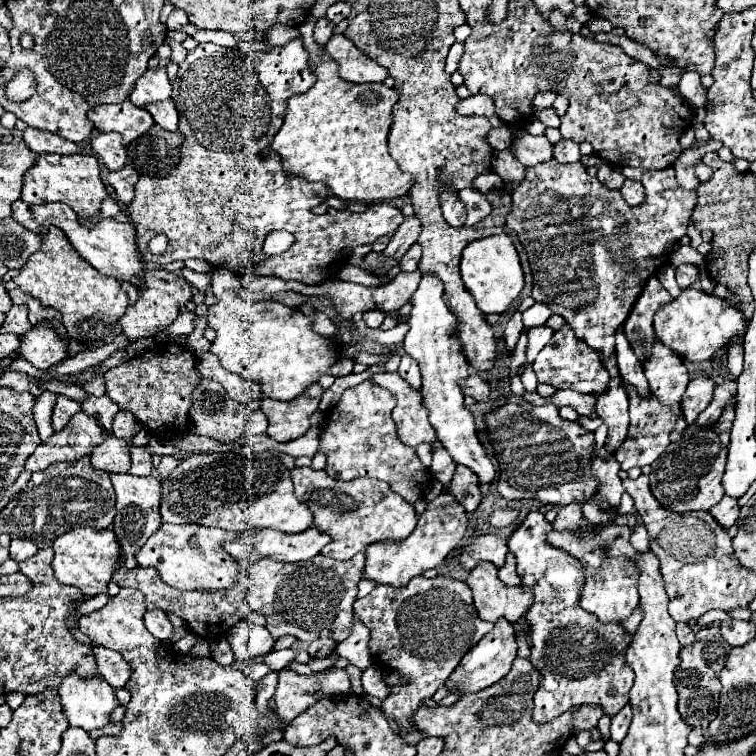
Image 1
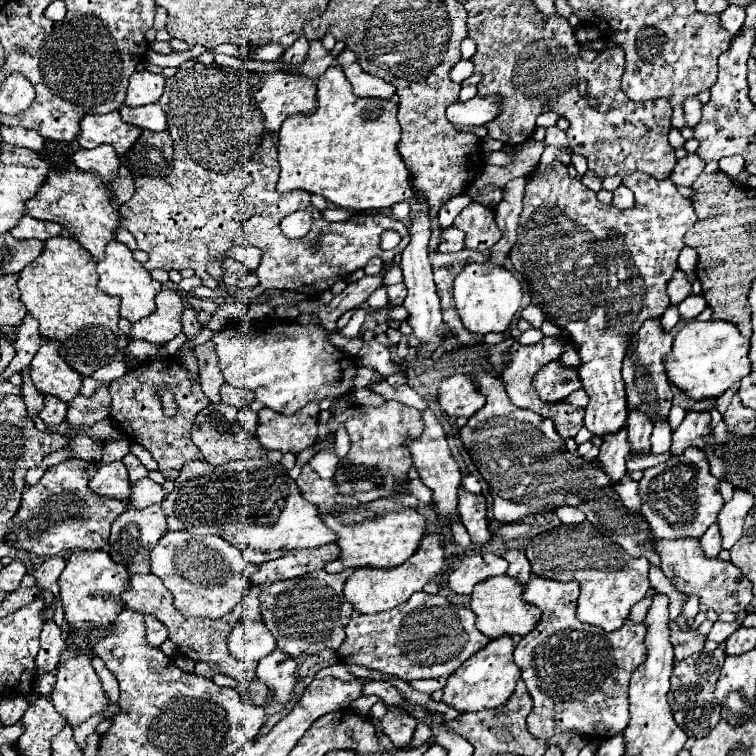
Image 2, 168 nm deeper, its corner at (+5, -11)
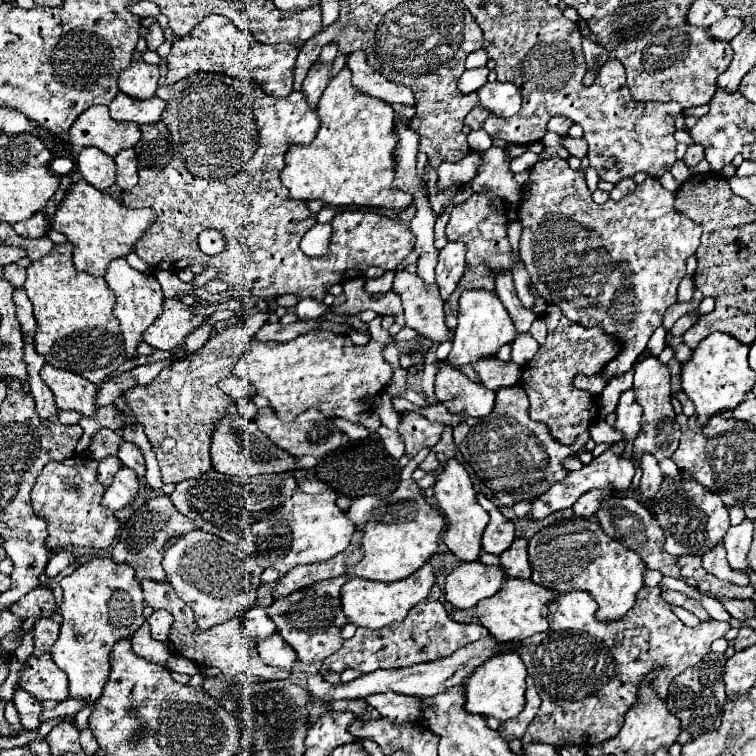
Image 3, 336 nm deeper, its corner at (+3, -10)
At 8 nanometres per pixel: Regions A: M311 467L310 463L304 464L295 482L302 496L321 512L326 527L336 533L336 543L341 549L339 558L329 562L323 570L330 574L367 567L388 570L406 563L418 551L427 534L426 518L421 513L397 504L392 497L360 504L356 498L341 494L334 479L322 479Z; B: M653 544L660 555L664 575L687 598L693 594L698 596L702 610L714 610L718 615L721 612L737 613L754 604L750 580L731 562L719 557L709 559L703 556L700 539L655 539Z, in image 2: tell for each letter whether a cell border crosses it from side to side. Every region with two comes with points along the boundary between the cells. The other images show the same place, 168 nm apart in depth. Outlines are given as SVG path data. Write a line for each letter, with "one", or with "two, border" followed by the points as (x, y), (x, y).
A: one
B: one

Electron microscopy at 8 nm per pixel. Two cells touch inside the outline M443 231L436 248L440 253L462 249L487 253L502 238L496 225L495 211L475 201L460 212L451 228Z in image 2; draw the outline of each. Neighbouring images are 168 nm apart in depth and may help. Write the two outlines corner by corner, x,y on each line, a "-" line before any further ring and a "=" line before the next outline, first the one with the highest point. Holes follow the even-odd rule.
471,202
460,212
453,224
465,235
465,249
489,252
502,238
502,232
496,225
495,211
493,209
=
452,225
451,228
445,228
443,231
439,239
439,245
436,248
438,252
454,253
465,249
465,235
462,230
458,230

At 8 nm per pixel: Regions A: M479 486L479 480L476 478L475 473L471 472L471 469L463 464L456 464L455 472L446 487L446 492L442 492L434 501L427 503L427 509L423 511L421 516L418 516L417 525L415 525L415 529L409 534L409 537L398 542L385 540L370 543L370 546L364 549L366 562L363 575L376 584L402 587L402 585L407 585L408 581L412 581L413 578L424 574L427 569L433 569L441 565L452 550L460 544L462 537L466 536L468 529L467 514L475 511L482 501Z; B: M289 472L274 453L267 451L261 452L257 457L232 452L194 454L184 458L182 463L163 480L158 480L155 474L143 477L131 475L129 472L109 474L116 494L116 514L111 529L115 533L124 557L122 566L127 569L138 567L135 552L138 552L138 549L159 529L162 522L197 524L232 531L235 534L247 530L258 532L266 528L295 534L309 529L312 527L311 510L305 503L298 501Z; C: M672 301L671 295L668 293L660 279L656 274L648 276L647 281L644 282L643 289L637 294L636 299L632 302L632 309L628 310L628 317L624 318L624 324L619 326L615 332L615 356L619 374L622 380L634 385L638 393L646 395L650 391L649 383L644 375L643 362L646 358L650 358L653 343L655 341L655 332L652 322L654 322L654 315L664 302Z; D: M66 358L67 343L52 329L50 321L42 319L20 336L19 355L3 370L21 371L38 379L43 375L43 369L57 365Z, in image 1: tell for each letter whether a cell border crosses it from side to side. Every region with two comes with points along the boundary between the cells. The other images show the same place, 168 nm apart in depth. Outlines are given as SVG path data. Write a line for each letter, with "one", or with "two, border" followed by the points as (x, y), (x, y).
A: two, border (446, 492), (448, 491), (468, 512)
B: two, border (160, 480), (159, 514), (162, 521)
C: two, border (622, 325), (626, 339), (630, 343), (636, 357), (642, 363)
D: two, border (19, 354), (31, 363), (42, 371)

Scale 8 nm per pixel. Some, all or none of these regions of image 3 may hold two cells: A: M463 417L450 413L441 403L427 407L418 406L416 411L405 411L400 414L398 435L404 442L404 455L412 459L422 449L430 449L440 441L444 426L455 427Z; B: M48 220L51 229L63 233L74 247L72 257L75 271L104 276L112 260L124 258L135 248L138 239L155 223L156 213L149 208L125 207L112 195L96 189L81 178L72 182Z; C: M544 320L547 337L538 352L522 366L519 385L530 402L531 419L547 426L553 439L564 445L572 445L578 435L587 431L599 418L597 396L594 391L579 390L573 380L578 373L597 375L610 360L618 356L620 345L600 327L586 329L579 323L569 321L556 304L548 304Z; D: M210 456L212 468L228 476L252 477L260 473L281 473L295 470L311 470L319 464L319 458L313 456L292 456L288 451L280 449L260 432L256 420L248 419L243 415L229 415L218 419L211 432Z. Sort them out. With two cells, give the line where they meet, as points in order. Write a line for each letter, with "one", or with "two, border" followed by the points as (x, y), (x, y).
A: two, border (416, 410), (433, 422), (439, 421), (445, 425)
B: one
C: one
D: one

